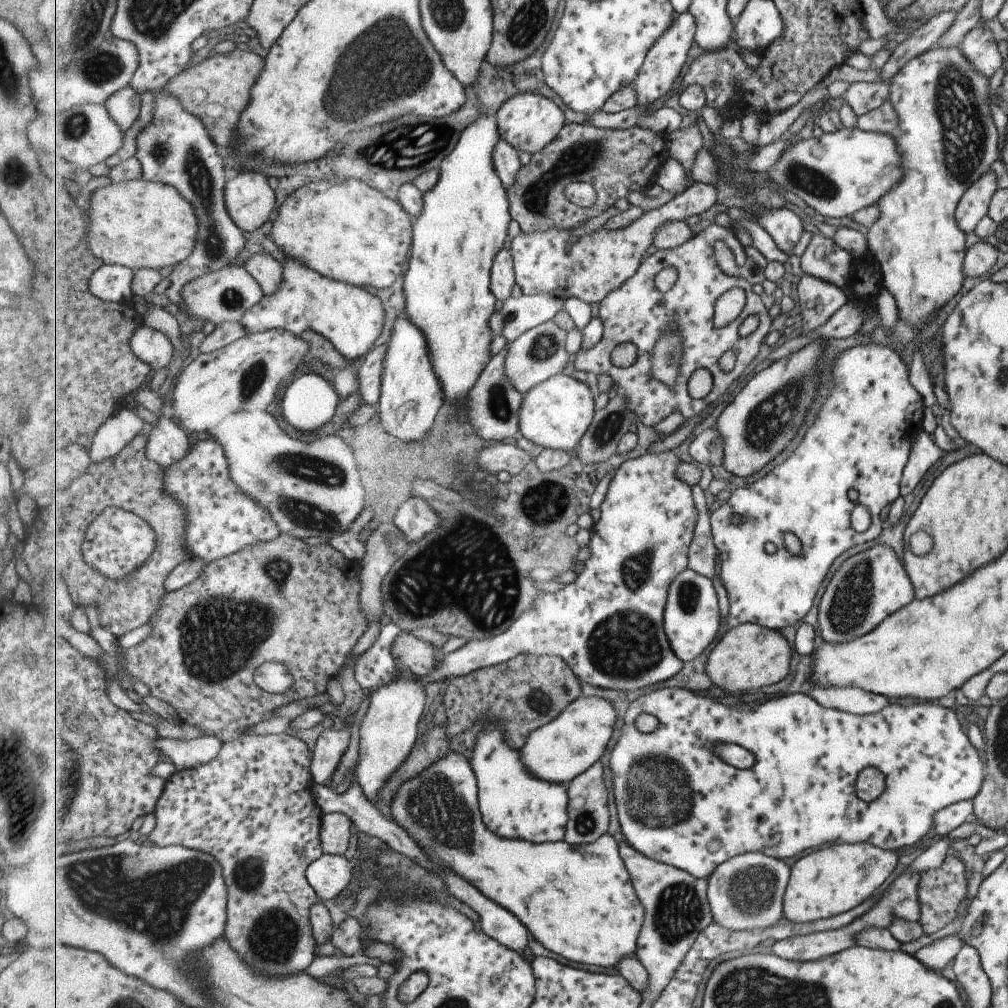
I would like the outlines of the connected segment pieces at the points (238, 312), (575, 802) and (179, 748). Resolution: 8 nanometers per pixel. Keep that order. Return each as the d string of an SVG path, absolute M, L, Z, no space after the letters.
M235 264L221 270L207 273L184 286L182 297L187 316L194 320L213 322L215 325L227 321L241 321L242 316L254 306L257 306L265 296L262 286L244 267Z
M596 762L589 770L571 781L567 787L570 819L565 839L574 845L589 844L599 840L610 829L609 790L607 790L607 784L605 784L603 762Z
M159 737L153 744L159 754L168 756L179 771L194 769L219 756L223 743L217 737L197 737L191 740L175 740Z

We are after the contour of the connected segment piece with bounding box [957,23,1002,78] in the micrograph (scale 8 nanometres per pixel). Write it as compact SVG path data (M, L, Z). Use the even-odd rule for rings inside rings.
M981 25L969 30L957 47L978 73L989 78L1001 66L1002 59L991 32Z

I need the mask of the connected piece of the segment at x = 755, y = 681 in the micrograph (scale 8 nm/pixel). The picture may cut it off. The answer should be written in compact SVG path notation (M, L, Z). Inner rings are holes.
M745 623L729 629L710 652L706 671L719 688L729 692L753 692L781 682L791 672L791 646L779 631L757 623Z

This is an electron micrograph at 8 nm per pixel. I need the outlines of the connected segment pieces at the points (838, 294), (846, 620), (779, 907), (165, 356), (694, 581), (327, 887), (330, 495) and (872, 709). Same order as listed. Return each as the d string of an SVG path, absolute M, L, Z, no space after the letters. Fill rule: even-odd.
M805 274L798 282L798 300L803 326L801 336L809 335L829 320L849 298L833 283Z
M874 544L865 548L841 563L819 598L819 634L829 644L861 637L873 630L883 618L909 604L913 600L913 592L902 562L889 546Z
M762 852L745 853L719 865L708 878L708 899L714 922L734 931L765 930L785 916L785 893L792 867Z
M145 322L133 335L132 349L141 360L152 366L153 373L167 368L170 357L175 354L172 340Z
M691 568L679 574L670 586L664 612L665 630L675 654L685 662L695 661L719 636L720 616L720 600L713 580Z
M325 853L309 864L307 882L313 886L319 898L329 900L345 894L345 890L354 880L353 872L355 872L353 861L347 860L344 855Z
M241 411L233 413L213 430L212 438L221 443L230 462L231 478L235 479L246 495L256 499L276 520L281 533L293 538L320 538L321 543L333 542L340 534L349 534L351 525L365 508L365 490L361 486L357 458L353 449L339 436L315 438L303 442L291 438L267 411Z
M815 687L807 695L822 707L840 710L852 715L876 713L888 702L884 696L864 691L859 687Z

